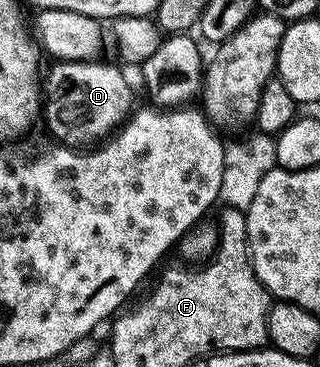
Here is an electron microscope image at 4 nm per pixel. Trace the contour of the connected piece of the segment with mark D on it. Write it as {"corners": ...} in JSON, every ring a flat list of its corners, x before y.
{"corners":[[60,60,48,67,43,78,43,122,49,125,49,130,58,138,65,148,93,148,102,140,121,129,127,119,134,113,133,90,125,79,126,71,120,65,107,66,103,60,92,62,62,62]]}

